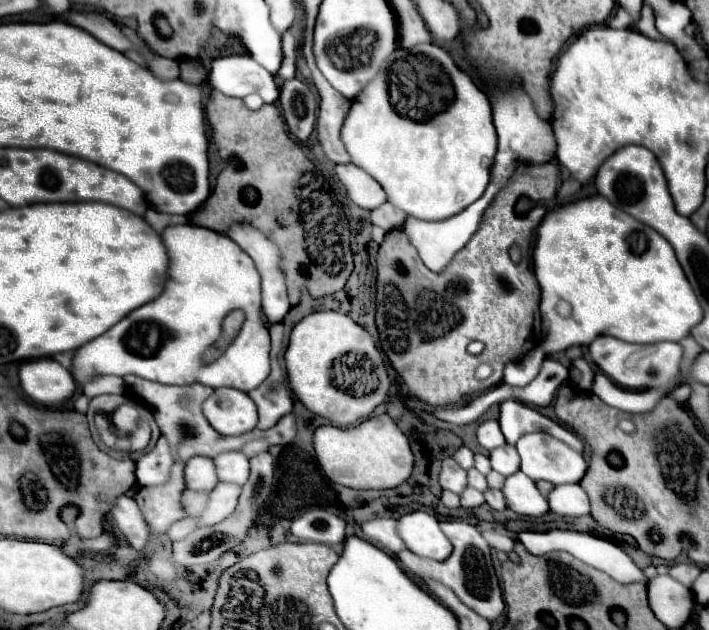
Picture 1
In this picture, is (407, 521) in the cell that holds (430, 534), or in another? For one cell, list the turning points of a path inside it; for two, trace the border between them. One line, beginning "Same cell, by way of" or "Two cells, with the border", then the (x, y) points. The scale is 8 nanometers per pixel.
Same cell, by way of (419, 531)

